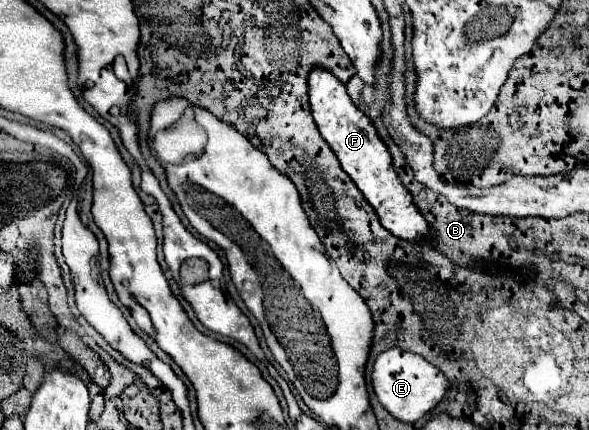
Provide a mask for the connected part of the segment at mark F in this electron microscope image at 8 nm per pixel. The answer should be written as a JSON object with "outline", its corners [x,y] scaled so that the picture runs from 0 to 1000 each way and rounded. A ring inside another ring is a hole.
{"outline":[[[533,156],[526,165],[523,198],[526,198],[530,272],[543,300],[543,314],[564,342],[581,393],[604,426],[621,467],[628,467],[649,528],[659,533],[669,551],[679,551],[686,560],[703,565],[723,560],[723,551],[730,551],[730,523],[723,523],[716,495],[710,495],[710,477],[703,477],[703,458],[696,458],[696,444],[683,430],[666,384],[662,351],[642,319],[632,281],[608,249],[601,249],[601,240],[587,221],[584,198],[553,160]]]}

